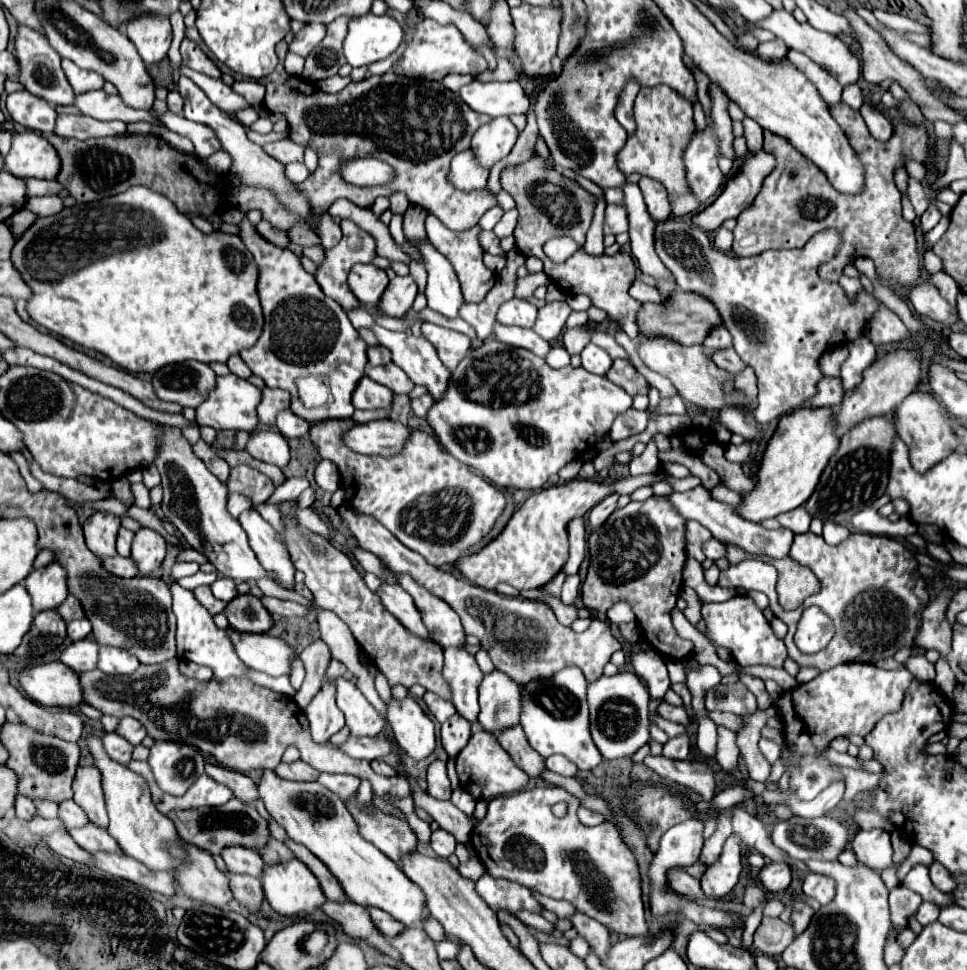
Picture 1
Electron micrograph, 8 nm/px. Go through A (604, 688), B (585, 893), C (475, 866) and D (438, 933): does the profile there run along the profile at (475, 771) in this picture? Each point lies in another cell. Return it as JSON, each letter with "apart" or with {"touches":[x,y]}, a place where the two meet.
{"A":"apart","B":{"touches":[509,792]},"C":"apart","D":"apart"}

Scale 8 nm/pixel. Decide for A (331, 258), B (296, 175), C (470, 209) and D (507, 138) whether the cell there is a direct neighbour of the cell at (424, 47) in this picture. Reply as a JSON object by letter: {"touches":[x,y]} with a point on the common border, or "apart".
{"A":"apart","B":"apart","C":{"touches":[419,78]},"D":"apart"}

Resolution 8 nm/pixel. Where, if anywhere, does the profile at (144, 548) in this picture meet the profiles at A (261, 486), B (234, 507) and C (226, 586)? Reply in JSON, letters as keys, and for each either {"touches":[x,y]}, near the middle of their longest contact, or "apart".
{"A":"apart","B":"apart","C":"apart"}

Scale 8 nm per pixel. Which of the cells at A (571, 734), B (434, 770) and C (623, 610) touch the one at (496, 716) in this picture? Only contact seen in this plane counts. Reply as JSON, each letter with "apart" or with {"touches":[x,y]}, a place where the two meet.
{"A":{"touches":[520,704]},"B":"apart","C":"apart"}

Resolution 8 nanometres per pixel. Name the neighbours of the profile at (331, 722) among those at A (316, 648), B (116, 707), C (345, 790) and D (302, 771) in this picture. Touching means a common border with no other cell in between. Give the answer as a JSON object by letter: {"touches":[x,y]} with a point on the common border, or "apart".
{"A":{"touches":[313,697]},"B":{"touches":[309,730]},"C":"apart","D":"apart"}

